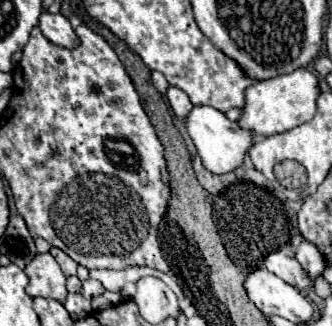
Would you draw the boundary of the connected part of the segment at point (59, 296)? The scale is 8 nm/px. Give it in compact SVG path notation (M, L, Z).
M37 254L33 262L25 268L25 274L29 276L29 284L27 284L29 296L53 298L57 302L65 300L67 296L65 280L67 278L51 254Z

